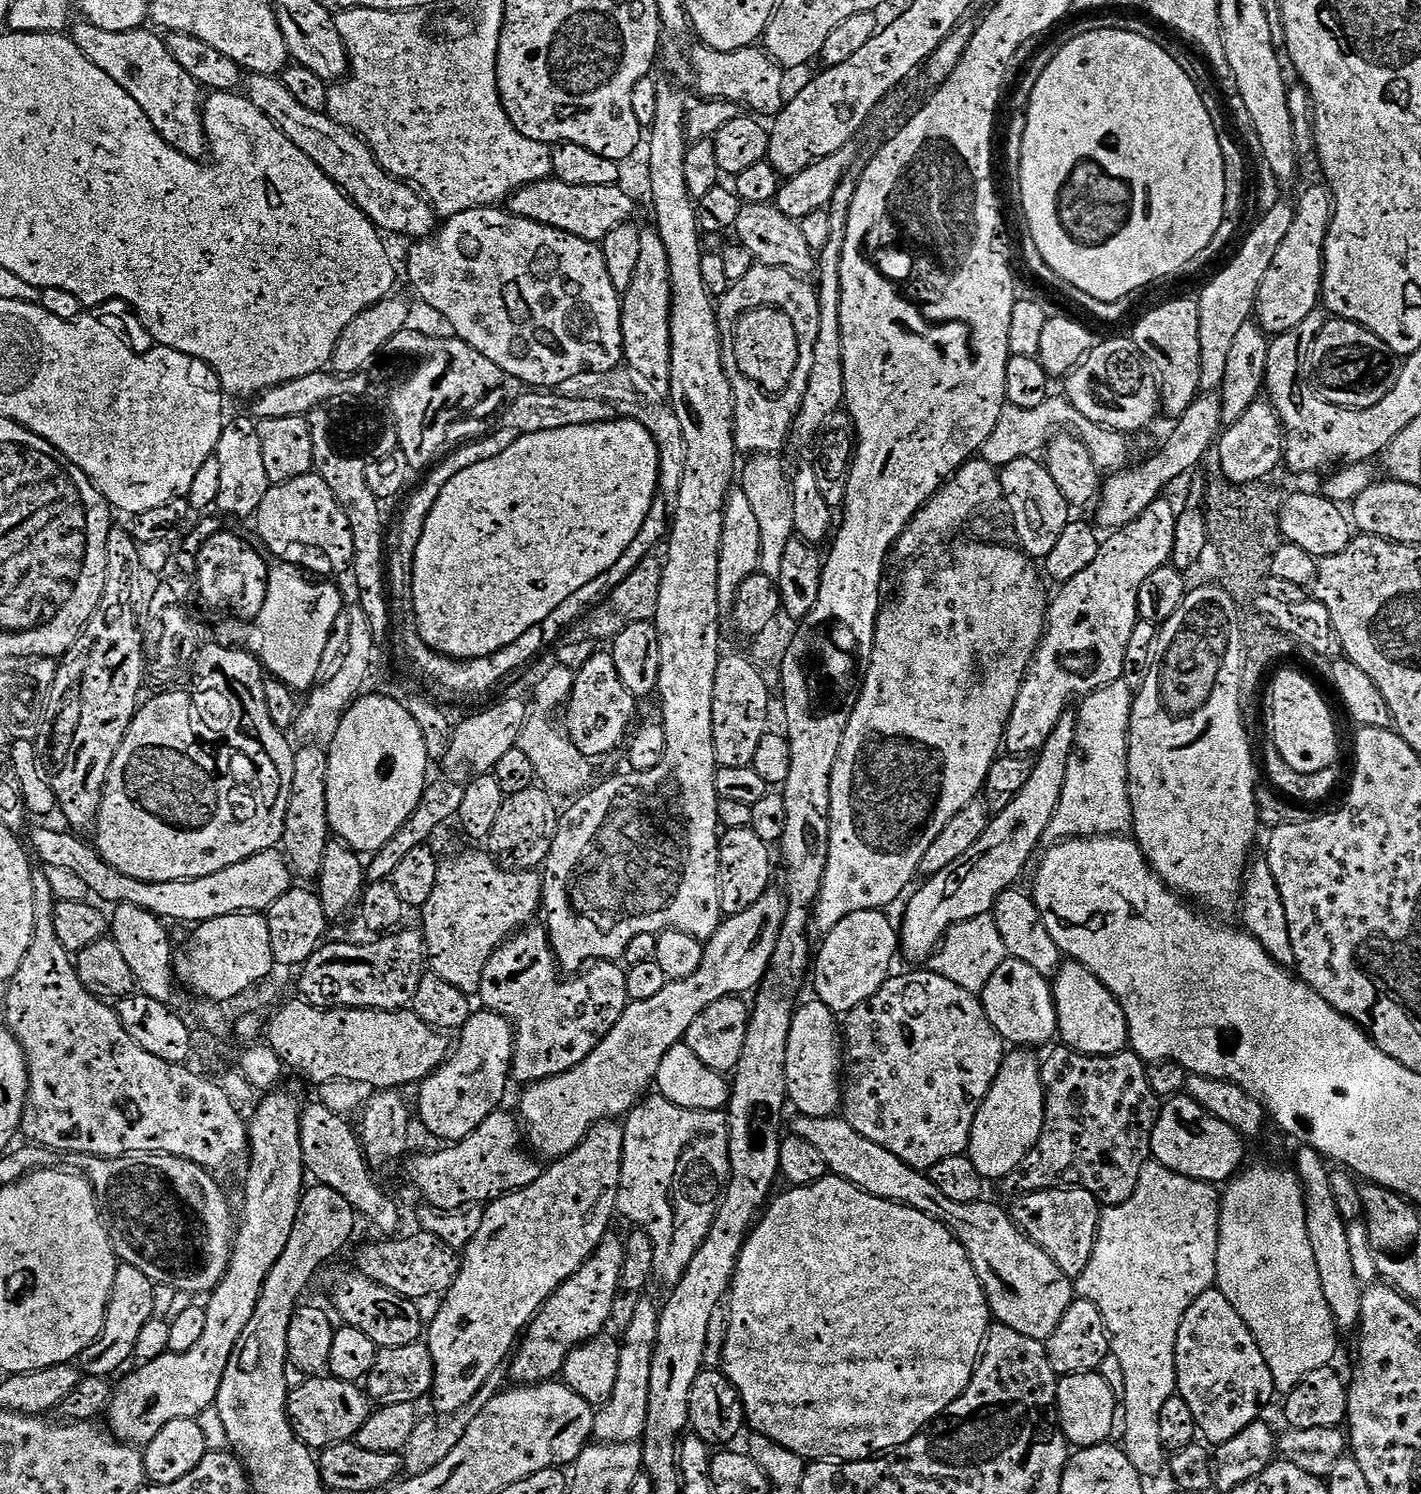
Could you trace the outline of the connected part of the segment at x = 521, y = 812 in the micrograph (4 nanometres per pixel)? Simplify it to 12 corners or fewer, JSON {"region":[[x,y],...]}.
{"region":[[540,786],[505,796],[486,837],[509,870],[539,869],[560,825]]}

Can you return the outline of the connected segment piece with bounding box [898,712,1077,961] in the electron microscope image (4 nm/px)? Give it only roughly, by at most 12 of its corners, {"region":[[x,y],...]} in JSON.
{"region":[[1064,713],[982,838],[925,879],[898,924],[927,961],[953,925],[991,913],[1057,809],[1076,744]]}

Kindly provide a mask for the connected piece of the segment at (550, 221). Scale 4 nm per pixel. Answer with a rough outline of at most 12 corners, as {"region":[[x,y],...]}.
{"region":[[522,186],[507,211],[603,242],[636,204],[623,187]]}

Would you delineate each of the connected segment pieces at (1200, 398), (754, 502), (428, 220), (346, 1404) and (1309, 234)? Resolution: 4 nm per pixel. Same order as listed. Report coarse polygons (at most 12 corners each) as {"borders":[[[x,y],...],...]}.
{"borders":[[[1200,394],[1147,460],[1103,481],[1095,523],[1124,528],[1217,443],[1219,395]],[[757,453],[740,487],[757,515],[760,572],[779,579],[795,535],[779,457]],[[247,77],[274,122],[381,233],[427,238],[435,208],[283,79]],[[331,1374],[288,1394],[288,1421],[313,1450],[349,1443],[370,1415],[359,1383]],[[1308,188],[1257,292],[1279,334],[1317,311],[1332,193]]]}

